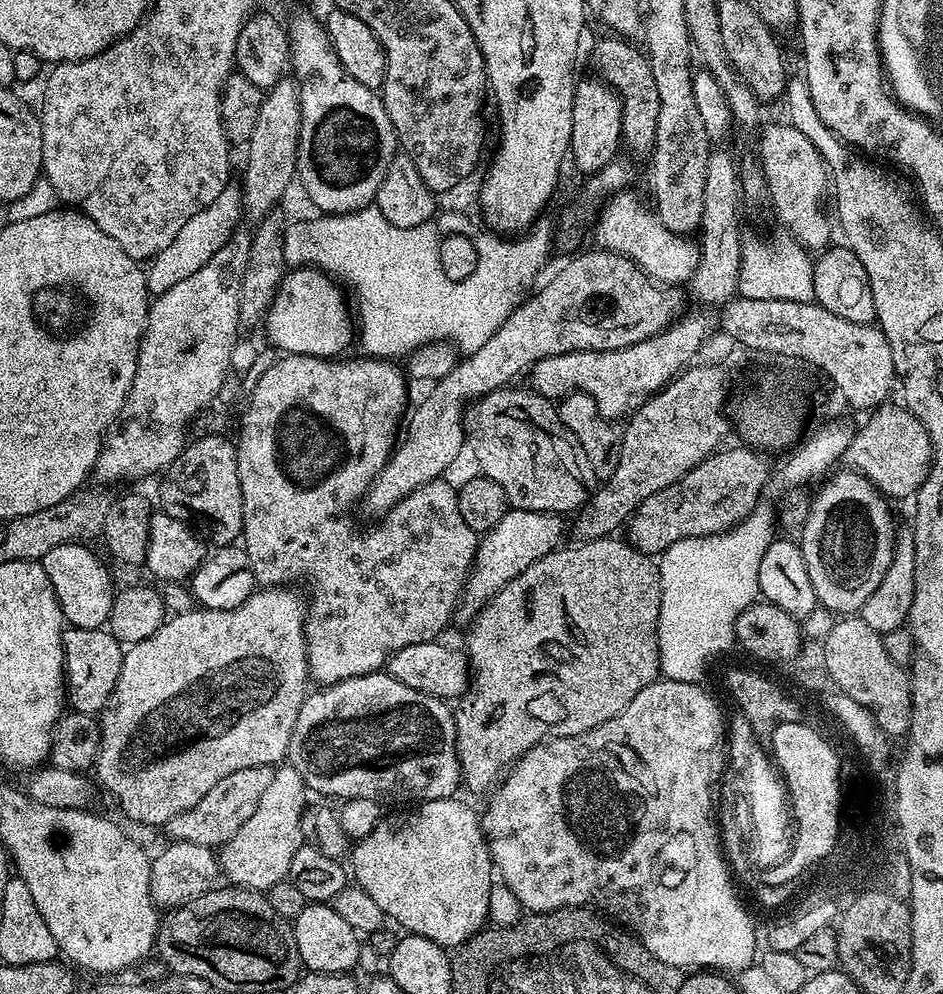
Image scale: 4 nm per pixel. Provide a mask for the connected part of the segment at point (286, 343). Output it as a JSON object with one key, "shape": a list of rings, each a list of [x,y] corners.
{"shape":[[[303,266],[291,269],[262,321],[269,342],[281,348],[281,353],[293,356],[339,357],[343,353],[340,351],[354,340],[354,316],[339,287],[341,285],[332,276],[319,268]]]}

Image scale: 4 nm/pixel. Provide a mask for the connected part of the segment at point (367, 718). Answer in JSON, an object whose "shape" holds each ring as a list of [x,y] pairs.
{"shape":[[[381,670],[371,672],[358,678],[346,678],[337,684],[329,684],[321,687],[320,692],[309,691],[304,697],[302,706],[298,710],[298,722],[294,722],[294,730],[290,738],[287,759],[290,767],[298,770],[298,774],[304,779],[305,785],[324,796],[337,796],[337,801],[343,802],[350,798],[370,798],[377,800],[381,806],[388,804],[400,804],[396,806],[408,806],[413,802],[426,800],[446,800],[457,795],[456,787],[459,789],[462,784],[460,774],[460,763],[456,753],[456,720],[454,712],[445,701],[439,700],[437,696],[427,696],[410,686],[403,685],[396,678],[388,675],[387,671]]]}

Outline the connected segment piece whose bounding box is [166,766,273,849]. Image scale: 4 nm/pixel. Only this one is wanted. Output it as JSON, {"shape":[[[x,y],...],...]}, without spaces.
{"shape":[[[250,766],[222,778],[222,782],[215,784],[206,793],[206,798],[198,802],[198,806],[174,817],[166,825],[166,832],[172,835],[173,841],[192,842],[210,849],[223,846],[227,840],[234,838],[234,834],[238,834],[238,830],[242,830],[242,822],[246,822],[250,814],[254,814],[258,802],[262,799],[262,793],[266,786],[270,786],[272,774],[273,769],[269,766]]]}

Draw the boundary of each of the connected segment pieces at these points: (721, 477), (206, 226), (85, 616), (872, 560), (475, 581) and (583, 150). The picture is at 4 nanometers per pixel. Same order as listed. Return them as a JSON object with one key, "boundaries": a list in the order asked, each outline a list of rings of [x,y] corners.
{"boundaries":[[[[748,446],[739,447],[725,447],[713,452],[697,468],[690,469],[678,482],[658,490],[658,494],[650,494],[650,498],[646,498],[644,505],[636,509],[627,521],[628,543],[633,544],[639,552],[656,558],[682,538],[719,536],[720,533],[728,532],[735,524],[740,523],[757,504],[761,503],[760,491],[768,484],[768,460],[764,457],[767,455],[763,451],[753,450]]],[[[229,186],[222,190],[222,194],[218,194],[218,198],[214,198],[214,202],[210,202],[210,206],[206,206],[206,210],[198,210],[194,218],[186,218],[174,242],[170,242],[170,246],[163,248],[147,265],[149,293],[153,297],[161,296],[163,292],[170,290],[170,286],[182,282],[182,278],[190,278],[190,274],[202,270],[202,266],[206,266],[206,262],[210,262],[210,258],[214,258],[214,254],[218,254],[218,250],[226,246],[233,232],[241,227],[240,216],[244,215],[243,191],[239,187]]],[[[84,542],[54,546],[54,550],[50,550],[42,561],[64,619],[74,628],[105,627],[114,595],[112,576],[107,566],[88,548],[91,547]]],[[[833,471],[819,485],[821,488],[817,490],[816,497],[811,497],[808,517],[798,533],[798,543],[806,558],[806,570],[810,570],[810,582],[814,582],[818,604],[835,614],[856,614],[866,598],[878,590],[878,582],[882,582],[886,570],[890,570],[898,533],[892,526],[892,512],[884,493],[879,492],[860,472],[838,471]]],[[[509,507],[508,513],[489,532],[479,537],[476,545],[476,557],[472,559],[472,568],[468,579],[464,582],[464,591],[460,594],[460,602],[456,606],[455,619],[463,622],[475,620],[490,598],[494,598],[506,582],[518,578],[526,566],[538,562],[538,558],[546,558],[546,554],[555,552],[561,547],[560,540],[566,536],[565,517],[555,512],[535,512]]],[[[577,79],[572,99],[572,125],[570,126],[570,160],[583,174],[598,172],[615,161],[623,141],[624,106],[619,93],[603,79]]]]}

